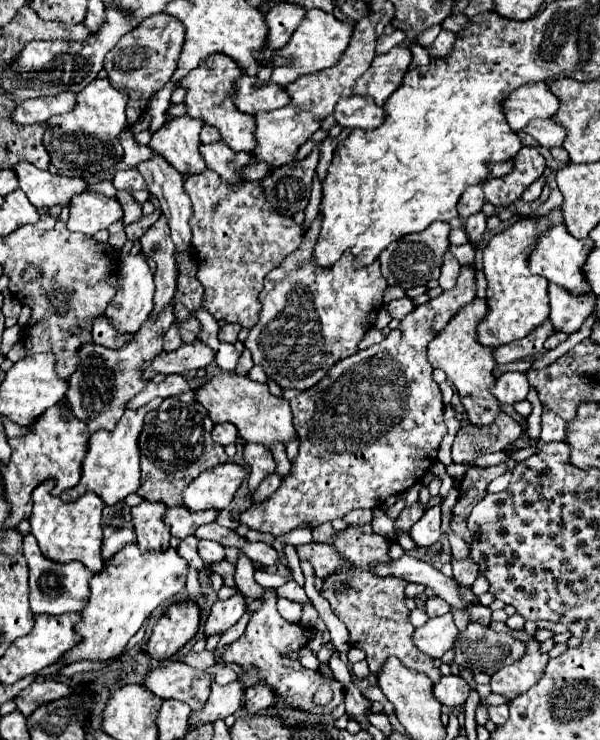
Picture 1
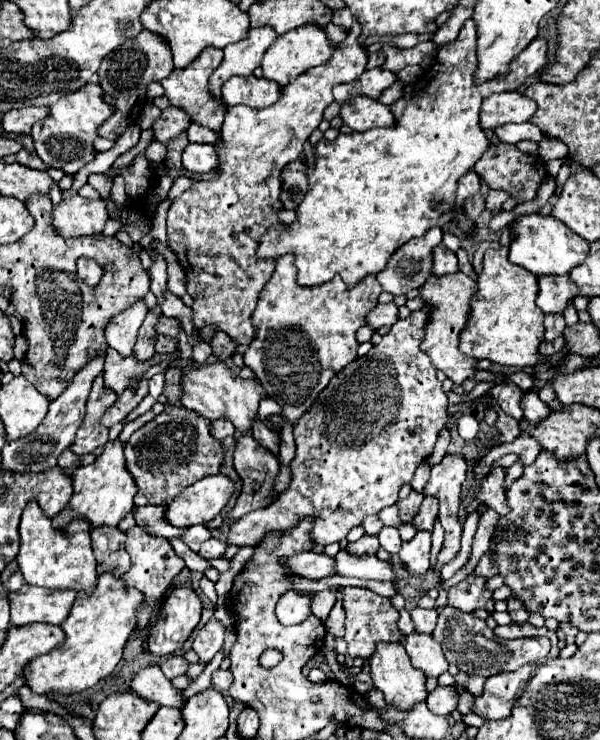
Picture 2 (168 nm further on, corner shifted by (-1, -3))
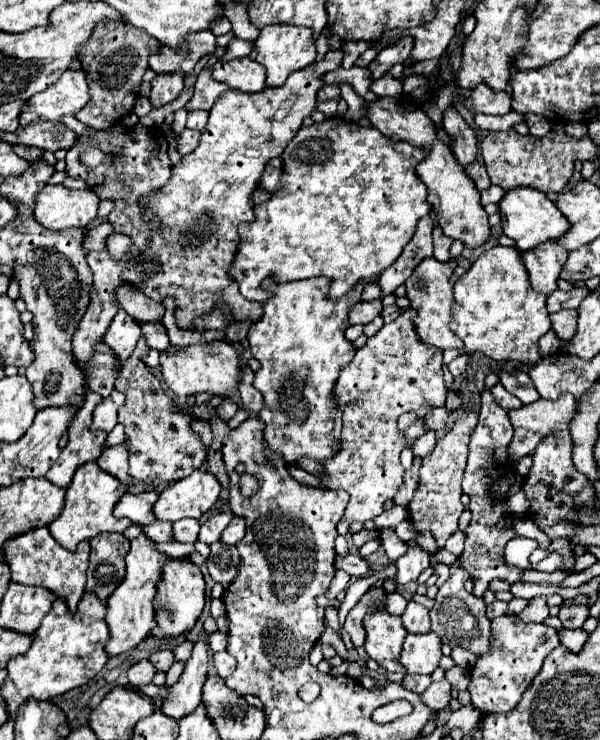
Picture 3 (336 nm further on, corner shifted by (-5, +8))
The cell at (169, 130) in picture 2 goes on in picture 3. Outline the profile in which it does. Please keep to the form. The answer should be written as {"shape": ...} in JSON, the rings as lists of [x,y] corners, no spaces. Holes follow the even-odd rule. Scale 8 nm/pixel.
{"shape":[[[183,73],[157,75],[151,81],[151,85],[153,85],[153,91],[151,91],[149,99],[151,99],[151,105],[155,109],[159,109],[159,107],[175,101],[181,95],[181,91],[185,89],[185,77],[183,77]]]}

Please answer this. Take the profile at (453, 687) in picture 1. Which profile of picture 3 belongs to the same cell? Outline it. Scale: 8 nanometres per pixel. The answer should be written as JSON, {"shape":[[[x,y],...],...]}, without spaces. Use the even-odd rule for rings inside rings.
{"shape":[[[447,679],[443,681],[437,681],[437,683],[431,683],[429,689],[421,695],[423,703],[435,711],[441,711],[443,707],[449,705],[451,701],[451,685]]]}

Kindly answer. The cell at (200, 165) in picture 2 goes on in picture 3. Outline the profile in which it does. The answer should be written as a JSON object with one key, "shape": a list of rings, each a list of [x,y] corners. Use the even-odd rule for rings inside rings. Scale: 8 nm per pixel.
{"shape":[[[185,129],[185,131],[179,135],[179,145],[177,145],[177,151],[179,151],[181,155],[191,153],[191,151],[199,145],[199,139],[201,139],[201,131]]]}

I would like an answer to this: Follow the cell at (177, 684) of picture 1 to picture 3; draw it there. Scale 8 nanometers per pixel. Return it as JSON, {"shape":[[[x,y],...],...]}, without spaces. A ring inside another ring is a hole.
{"shape":[[[143,659],[127,671],[127,677],[133,687],[141,687],[141,685],[149,685],[153,681],[155,673],[157,673],[157,669],[153,669],[153,663],[149,659]]]}

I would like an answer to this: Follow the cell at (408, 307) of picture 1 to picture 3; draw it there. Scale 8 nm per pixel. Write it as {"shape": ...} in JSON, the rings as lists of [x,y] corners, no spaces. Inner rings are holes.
{"shape":[[[375,299],[375,301],[361,301],[357,305],[353,305],[353,309],[349,311],[349,323],[355,325],[355,323],[371,323],[373,317],[381,315],[383,311],[383,303],[381,299]]]}

